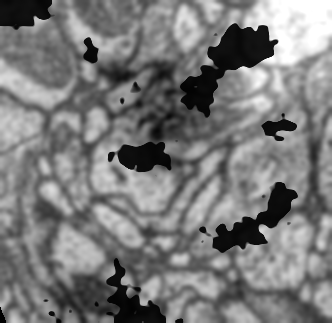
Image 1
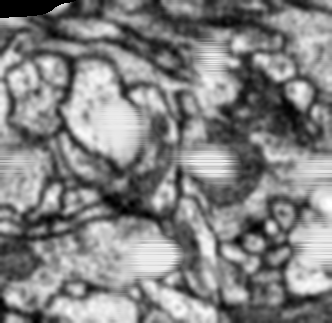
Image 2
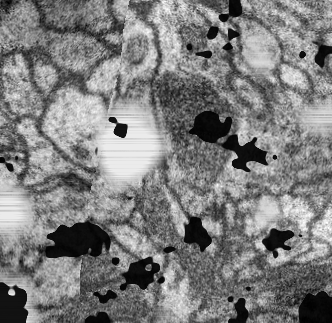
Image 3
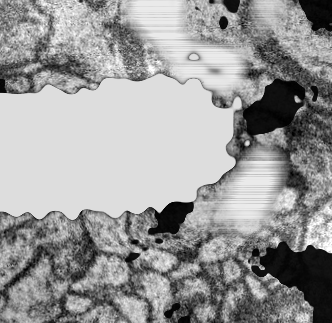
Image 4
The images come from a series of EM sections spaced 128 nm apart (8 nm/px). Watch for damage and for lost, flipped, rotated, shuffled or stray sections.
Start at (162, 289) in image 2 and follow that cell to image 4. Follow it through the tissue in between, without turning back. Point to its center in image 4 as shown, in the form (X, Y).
(134, 308)

